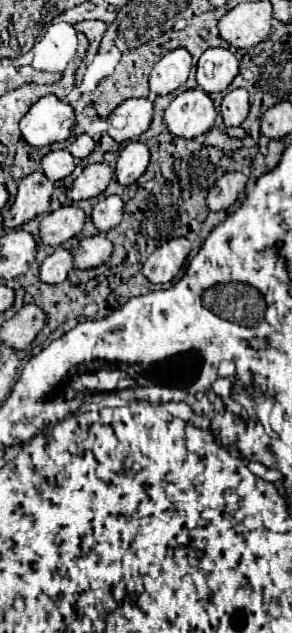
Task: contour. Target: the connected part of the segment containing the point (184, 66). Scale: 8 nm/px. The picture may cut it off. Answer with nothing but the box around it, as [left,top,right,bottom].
[149,49,191,95]

